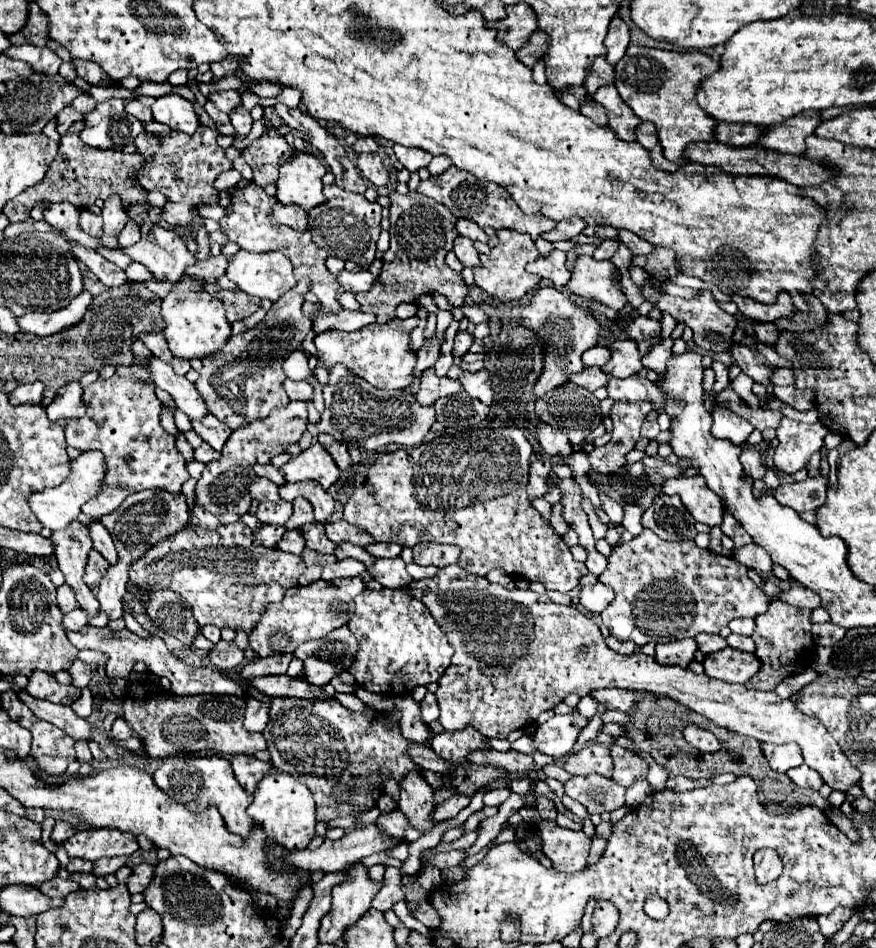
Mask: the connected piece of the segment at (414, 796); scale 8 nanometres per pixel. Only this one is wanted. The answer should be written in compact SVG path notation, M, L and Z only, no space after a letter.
M414 770L414 774L406 774L400 782L400 802L398 810L406 814L410 824L422 832L428 832L436 822L430 820L430 812L434 808L434 790L430 784Z

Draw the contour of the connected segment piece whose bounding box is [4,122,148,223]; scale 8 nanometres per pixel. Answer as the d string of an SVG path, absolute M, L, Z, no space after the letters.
M74 122L60 138L60 148L50 164L50 170L46 172L46 178L38 186L30 186L26 190L26 200L10 200L4 206L4 214L10 223L24 222L30 218L30 212L40 200L46 202L70 202L76 208L88 208L96 200L106 200L110 194L122 196L122 202L130 208L132 204L146 204L148 192L140 186L138 178L130 178L130 172L142 170L142 154L138 152L122 152L122 150L94 150L92 146L86 146L78 134L82 132L82 122Z

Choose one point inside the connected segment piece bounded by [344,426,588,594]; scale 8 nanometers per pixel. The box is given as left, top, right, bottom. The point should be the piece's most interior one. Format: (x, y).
(469, 489)

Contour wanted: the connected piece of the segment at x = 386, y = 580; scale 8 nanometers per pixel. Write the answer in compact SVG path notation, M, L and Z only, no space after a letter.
M378 558L376 564L368 570L370 576L380 582L386 588L392 590L406 590L406 586L412 586L414 578L410 578L410 574L404 568L404 560L402 558L392 558L392 560L382 560Z

